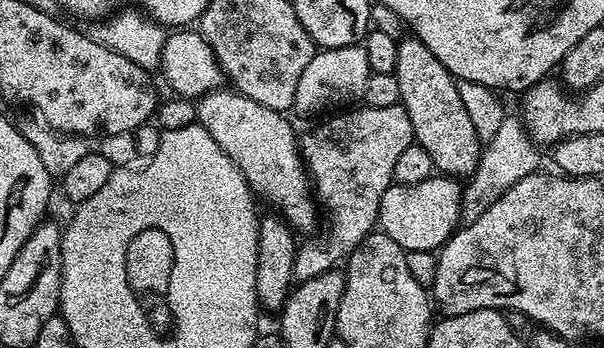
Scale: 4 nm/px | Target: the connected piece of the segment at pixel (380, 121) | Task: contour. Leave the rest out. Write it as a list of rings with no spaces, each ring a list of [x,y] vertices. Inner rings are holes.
[[[402,104],[380,108],[359,107],[356,112],[347,112],[336,120],[327,120],[324,124],[317,125],[307,137],[302,137],[303,163],[307,166],[313,191],[325,213],[327,240],[311,240],[308,244],[298,245],[295,254],[295,274],[299,280],[317,278],[317,274],[332,271],[338,265],[335,263],[339,259],[340,263],[350,256],[351,251],[373,231],[379,219],[381,194],[385,194],[385,190],[393,182],[393,165],[405,150],[405,146],[412,144],[415,139],[413,126]]]

